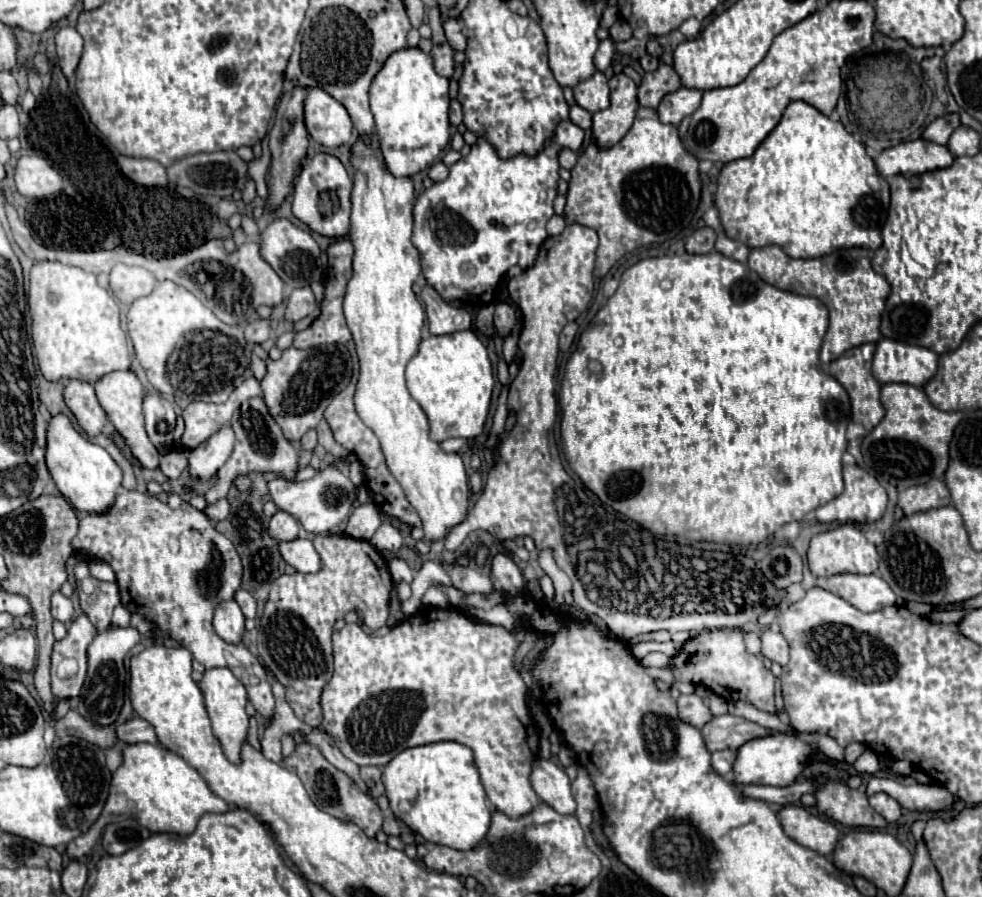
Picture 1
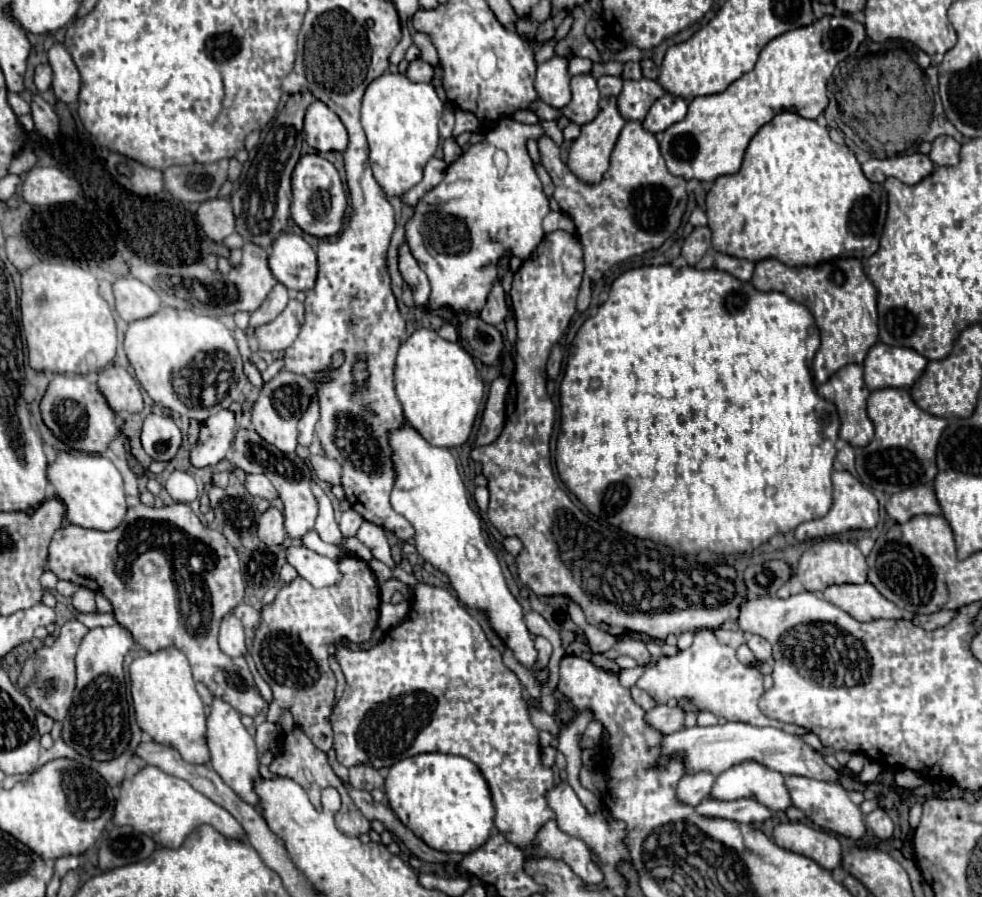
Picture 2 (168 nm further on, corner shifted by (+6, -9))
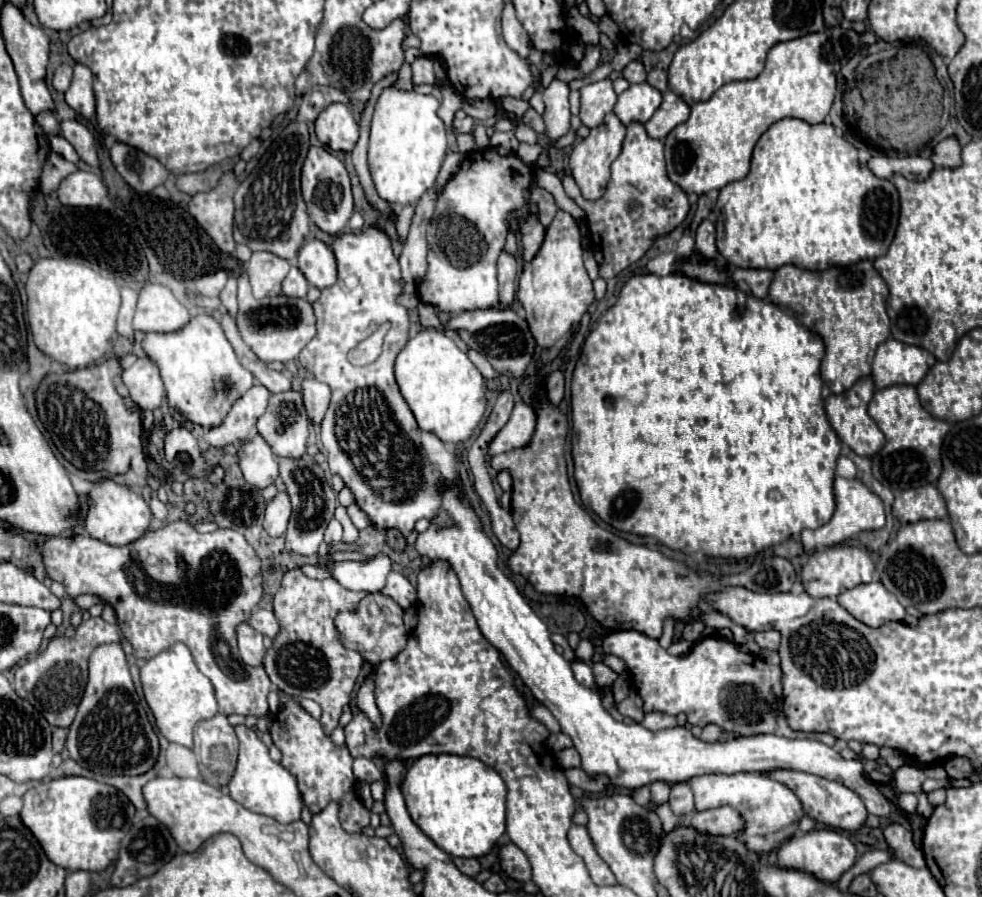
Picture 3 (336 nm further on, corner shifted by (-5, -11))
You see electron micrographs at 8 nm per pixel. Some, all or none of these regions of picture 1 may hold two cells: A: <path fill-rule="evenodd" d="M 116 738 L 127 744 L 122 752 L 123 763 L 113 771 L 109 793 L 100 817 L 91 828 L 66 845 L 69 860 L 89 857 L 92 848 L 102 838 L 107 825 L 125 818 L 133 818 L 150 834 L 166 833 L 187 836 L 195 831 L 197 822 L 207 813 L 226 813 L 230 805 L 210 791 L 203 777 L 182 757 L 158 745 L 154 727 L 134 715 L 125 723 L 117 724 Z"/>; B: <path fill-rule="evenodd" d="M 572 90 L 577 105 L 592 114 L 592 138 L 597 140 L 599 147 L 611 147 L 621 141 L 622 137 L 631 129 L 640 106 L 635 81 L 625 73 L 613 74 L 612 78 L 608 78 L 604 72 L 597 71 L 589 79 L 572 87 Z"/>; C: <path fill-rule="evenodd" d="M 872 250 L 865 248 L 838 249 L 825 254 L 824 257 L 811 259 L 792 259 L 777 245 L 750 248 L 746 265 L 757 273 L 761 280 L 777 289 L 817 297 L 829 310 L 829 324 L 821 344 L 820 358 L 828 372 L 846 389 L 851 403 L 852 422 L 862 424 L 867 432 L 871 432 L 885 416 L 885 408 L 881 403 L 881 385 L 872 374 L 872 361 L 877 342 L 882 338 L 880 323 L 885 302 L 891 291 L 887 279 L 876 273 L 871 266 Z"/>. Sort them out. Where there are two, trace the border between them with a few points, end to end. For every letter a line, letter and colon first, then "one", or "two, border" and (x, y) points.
A: two, border (157, 744), (135, 742), (127, 745)
B: two, border (608, 78), (609, 103), (605, 108), (597, 110), (592, 114)
C: two, border (875, 344), (863, 342), (855, 345), (826, 365)

